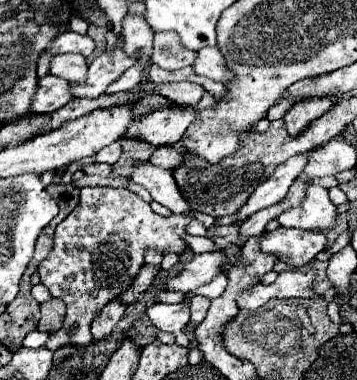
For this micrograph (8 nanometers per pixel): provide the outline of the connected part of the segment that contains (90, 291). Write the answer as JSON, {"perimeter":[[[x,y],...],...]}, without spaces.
{"perimeter":[[[83,187],[79,193],[79,205],[55,227],[55,245],[45,261],[39,263],[41,283],[49,289],[53,297],[59,297],[67,305],[65,323],[59,331],[55,331],[45,347],[49,351],[59,351],[61,347],[89,347],[93,343],[91,337],[91,321],[99,315],[99,311],[115,301],[123,291],[127,291],[143,267],[143,255],[149,249],[165,253],[181,255],[185,251],[185,227],[193,219],[193,213],[171,213],[169,217],[157,215],[151,211],[149,203],[145,203],[137,193],[125,187]]]}

